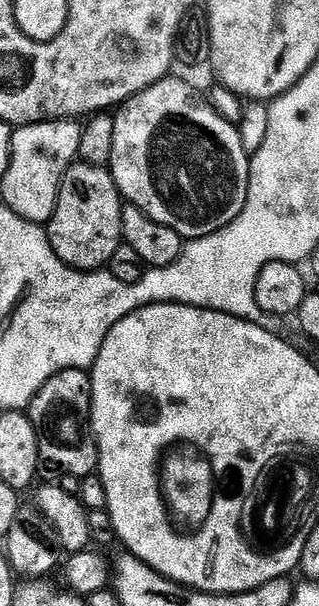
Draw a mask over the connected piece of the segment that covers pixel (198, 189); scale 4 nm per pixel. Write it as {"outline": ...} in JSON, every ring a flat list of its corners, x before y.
{"outline":[[174,77,161,78,156,84,144,88,139,94,129,98,121,109,113,115,114,135,112,136,112,156,110,157,108,169,118,186,119,194,129,205,140,208,148,216,152,216,152,220,156,220,160,224,168,224,183,240,193,240,220,232,220,228,232,224,232,220,236,220,236,216,240,216,240,212,244,212,244,204,248,200,248,188,250,187,251,155,244,148,237,125,227,120,224,116,220,116,217,110,210,105,209,101,202,99,201,102,194,95,193,88,184,79]]}

